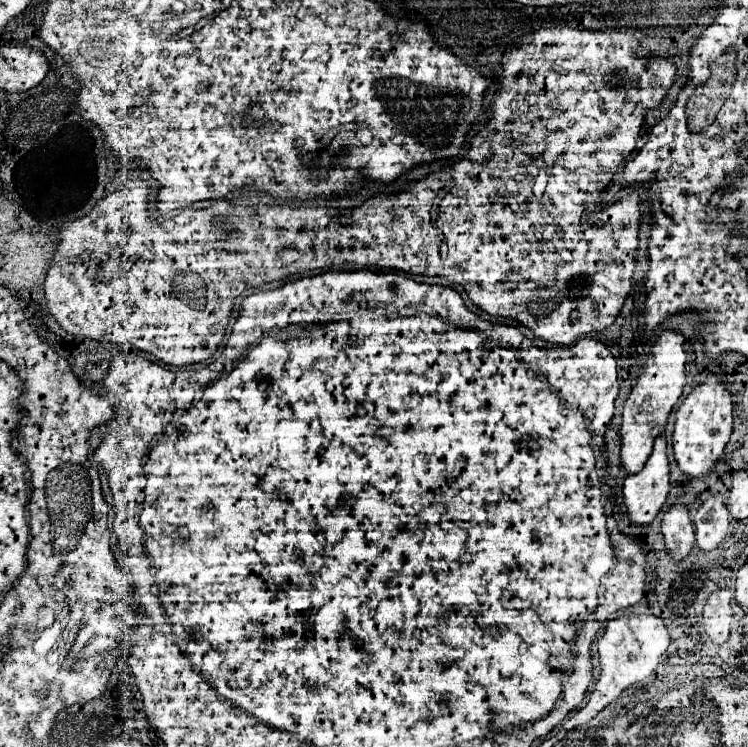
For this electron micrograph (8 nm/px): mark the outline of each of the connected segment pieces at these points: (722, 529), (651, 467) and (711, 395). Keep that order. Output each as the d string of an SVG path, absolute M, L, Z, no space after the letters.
M722 493L710 495L710 499L706 499L694 515L696 545L702 551L716 549L728 533L728 523L730 523L730 513L724 495Z
M658 435L654 439L652 455L648 457L642 471L626 475L624 479L624 501L634 523L646 525L658 515L670 491L668 477L670 467L666 457L666 439L664 435Z
M710 373L704 383L692 389L692 393L682 401L680 409L676 411L672 445L680 469L692 477L706 475L722 457L730 433L732 433L732 393L728 391L726 383L720 381L718 375Z

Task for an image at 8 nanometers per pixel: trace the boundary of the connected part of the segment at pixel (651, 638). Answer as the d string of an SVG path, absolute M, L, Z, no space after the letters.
M642 613L642 615L622 615L618 619L608 621L604 635L598 639L602 675L592 685L588 703L582 707L582 711L578 711L578 715L574 715L574 719L570 719L570 729L574 729L574 723L578 725L588 723L596 713L600 713L608 703L612 703L626 687L644 679L648 673L648 665L654 665L654 661L662 657L668 645L670 645L670 635L662 617Z

